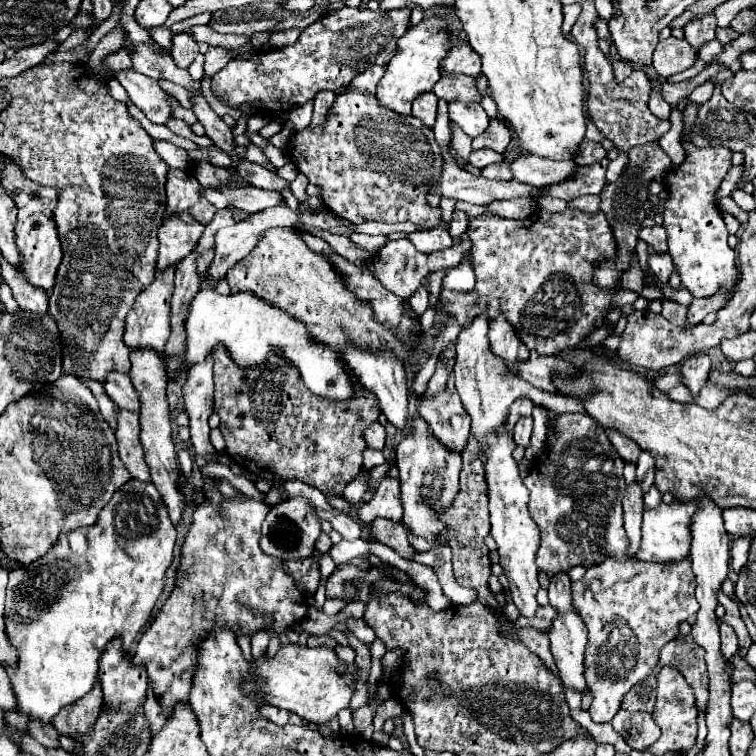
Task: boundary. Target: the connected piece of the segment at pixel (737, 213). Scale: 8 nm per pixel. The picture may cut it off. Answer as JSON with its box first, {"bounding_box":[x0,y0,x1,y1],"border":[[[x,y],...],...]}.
{"bounding_box":[720,197,748,223],"border":[[[722,197],[722,199],[720,199],[720,209],[722,209],[724,213],[732,213],[740,223],[746,223],[746,219],[748,219],[748,213],[742,211],[742,209],[732,201],[732,197]]]}

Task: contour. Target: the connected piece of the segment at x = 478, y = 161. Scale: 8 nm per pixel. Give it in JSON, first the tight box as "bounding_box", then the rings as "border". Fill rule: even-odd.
{"bounding_box":[468,149,504,169],"border":[[[480,149],[480,151],[472,151],[468,163],[472,163],[478,169],[484,169],[484,167],[488,167],[492,163],[500,163],[502,159],[504,157],[500,153],[496,153],[496,151],[492,151],[492,149]]]}

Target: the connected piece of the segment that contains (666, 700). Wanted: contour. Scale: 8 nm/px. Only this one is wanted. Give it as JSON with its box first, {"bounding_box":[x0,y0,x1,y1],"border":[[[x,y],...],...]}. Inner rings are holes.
{"bounding_box":[648,667,698,755],"border":[[[662,667],[662,671],[656,675],[656,681],[656,704],[652,716],[661,729],[661,736],[654,745],[648,747],[648,751],[652,755],[664,755],[670,751],[672,753],[688,751],[694,747],[696,733],[698,733],[698,725],[696,725],[698,709],[696,709],[694,691],[690,691],[690,685],[686,683],[684,675],[676,667]]]}

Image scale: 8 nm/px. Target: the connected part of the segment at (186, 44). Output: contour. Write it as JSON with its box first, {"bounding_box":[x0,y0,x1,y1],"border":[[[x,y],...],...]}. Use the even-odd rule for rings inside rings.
{"bounding_box":[170,33,198,69],"border":[[[178,33],[172,37],[172,51],[170,55],[174,57],[176,65],[180,69],[188,69],[190,63],[194,61],[194,57],[198,55],[198,43],[192,39],[190,33]]]}

